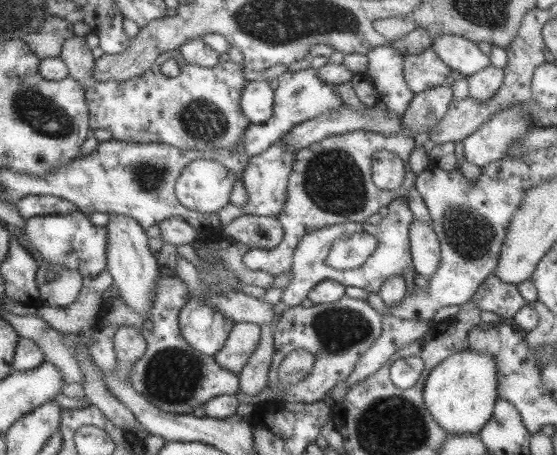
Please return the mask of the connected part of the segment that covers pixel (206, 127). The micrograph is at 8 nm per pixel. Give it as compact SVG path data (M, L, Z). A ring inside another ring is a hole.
M180 49L163 52L154 64L140 77L116 82L84 82L85 97L88 103L90 126L93 129L104 128L112 132L112 139L120 142L148 144L164 142L182 150L232 150L238 146L246 128L251 122L240 109L240 98L248 80L243 76L245 65L231 60L218 62L216 66L203 67L190 64ZM176 59L180 65L178 76L162 74L164 62Z

